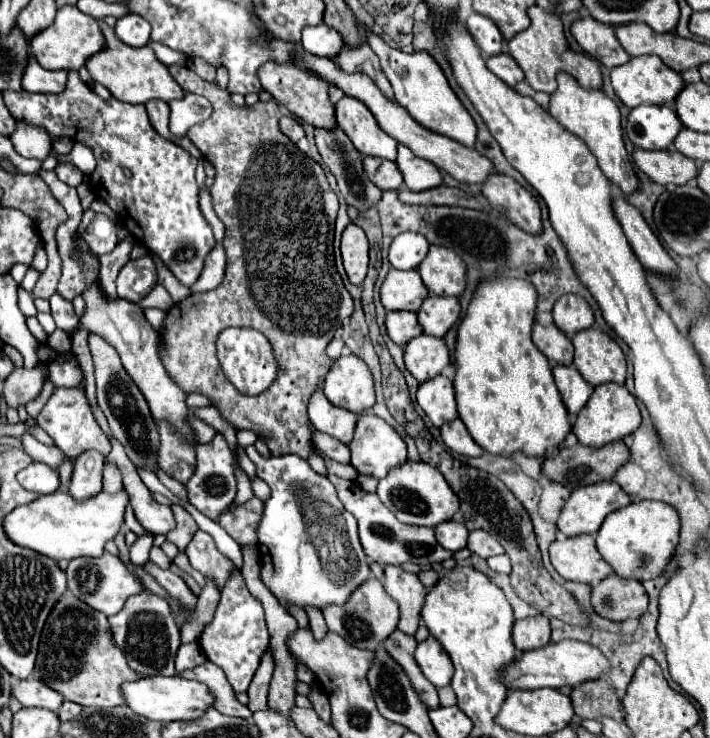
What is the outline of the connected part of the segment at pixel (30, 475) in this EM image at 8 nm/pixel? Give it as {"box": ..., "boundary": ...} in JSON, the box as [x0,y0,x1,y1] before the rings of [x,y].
{"box":[17,463,59,495],"boundary":[[[31,463],[17,473],[17,481],[23,489],[35,491],[39,495],[55,493],[59,487],[59,475],[45,463]]]}

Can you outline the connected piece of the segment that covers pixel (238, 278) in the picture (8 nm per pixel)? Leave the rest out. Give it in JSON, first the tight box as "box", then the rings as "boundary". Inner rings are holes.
{"box":[161,65,353,459],"boundary":[[[171,65],[169,67],[173,79],[189,93],[197,93],[197,95],[203,95],[211,101],[213,105],[213,113],[207,121],[191,127],[187,131],[187,137],[193,141],[193,145],[201,151],[201,155],[215,167],[217,175],[215,175],[215,183],[211,185],[211,197],[213,197],[213,207],[219,215],[219,219],[225,223],[225,239],[223,239],[223,247],[225,247],[225,255],[227,255],[227,271],[225,271],[225,277],[221,281],[219,287],[211,289],[211,291],[205,291],[205,293],[191,293],[187,299],[183,299],[181,303],[175,303],[169,311],[167,311],[167,319],[165,319],[165,325],[163,325],[163,343],[161,343],[161,359],[163,359],[163,365],[167,369],[167,373],[171,375],[171,379],[187,393],[201,393],[205,397],[211,399],[211,403],[221,411],[221,417],[231,423],[235,429],[249,429],[253,431],[259,439],[265,441],[265,445],[269,447],[269,451],[273,455],[287,455],[287,453],[295,453],[303,459],[309,457],[309,453],[313,451],[313,439],[311,439],[311,431],[309,431],[309,417],[307,417],[307,401],[309,397],[313,395],[317,383],[321,383],[331,367],[331,359],[325,355],[325,347],[329,345],[329,341],[333,339],[333,333],[335,329],[343,323],[343,319],[347,319],[351,313],[353,313],[353,299],[349,295],[349,291],[345,289],[339,273],[337,273],[337,267],[335,267],[335,259],[333,259],[333,229],[335,229],[335,217],[337,217],[337,209],[339,209],[339,201],[335,197],[335,193],[331,191],[329,183],[327,183],[327,177],[325,177],[325,171],[323,167],[309,159],[289,137],[283,135],[283,131],[279,129],[279,119],[281,119],[281,111],[279,111],[279,105],[277,101],[257,101],[255,105],[247,107],[237,107],[233,101],[231,101],[231,95],[229,91],[213,85],[213,83],[207,83],[203,81],[195,71],[191,71],[189,67],[185,65]],[[225,327],[251,327],[251,329],[257,329],[261,333],[265,333],[271,343],[273,343],[273,349],[275,349],[275,355],[277,355],[277,361],[279,361],[279,375],[277,379],[273,381],[273,385],[263,391],[261,395],[257,397],[249,397],[249,395],[243,395],[239,393],[227,379],[225,375],[221,373],[221,367],[219,367],[219,361],[217,361],[217,355],[215,355],[215,339],[219,335],[221,329]]]}

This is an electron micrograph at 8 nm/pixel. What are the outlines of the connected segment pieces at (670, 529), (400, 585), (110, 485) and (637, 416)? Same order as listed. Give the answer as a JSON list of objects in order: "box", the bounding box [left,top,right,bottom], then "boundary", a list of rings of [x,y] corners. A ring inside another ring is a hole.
[{"box":[597,501,679,579],"boundary":[[[639,501],[613,511],[597,531],[597,551],[625,579],[655,579],[669,563],[679,543],[679,515],[661,501]]]},{"box":[383,565,427,635],"boundary":[[[385,565],[383,587],[387,595],[391,595],[391,599],[395,599],[399,605],[401,619],[397,629],[407,635],[415,635],[421,621],[423,599],[427,597],[425,585],[415,573],[403,571],[399,565]]]},{"box":[103,465,123,493],"boundary":[[[107,465],[103,469],[103,489],[107,493],[119,493],[119,491],[123,491],[123,481],[121,481],[121,475],[119,475],[117,467]]]},{"box":[573,383,641,447],"boundary":[[[603,383],[603,385],[595,387],[587,405],[579,411],[579,415],[573,423],[573,433],[577,435],[579,443],[583,443],[587,447],[603,447],[611,441],[619,441],[619,439],[635,433],[639,429],[639,425],[641,425],[641,413],[637,407],[637,399],[625,389],[625,385]]]}]

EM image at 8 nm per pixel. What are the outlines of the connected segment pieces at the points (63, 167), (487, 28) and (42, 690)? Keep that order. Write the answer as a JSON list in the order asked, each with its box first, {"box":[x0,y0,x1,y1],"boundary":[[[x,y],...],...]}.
[{"box":[55,163,85,187],"boundary":[[[57,163],[55,173],[57,173],[57,177],[59,177],[63,183],[67,183],[67,185],[71,185],[71,187],[77,187],[77,185],[83,181],[83,177],[85,177],[73,163]]]},{"box":[467,13,501,55],"boundary":[[[473,13],[469,19],[467,19],[467,29],[471,31],[471,35],[475,37],[479,49],[483,53],[491,53],[491,55],[499,55],[501,53],[501,35],[499,35],[499,29],[495,27],[495,23],[479,13]]]},{"box":[11,679,63,711],"boundary":[[[23,679],[23,681],[13,681],[11,685],[11,695],[23,705],[23,707],[45,707],[51,711],[57,711],[59,705],[63,703],[63,697],[47,687],[45,683],[37,679]]]}]

